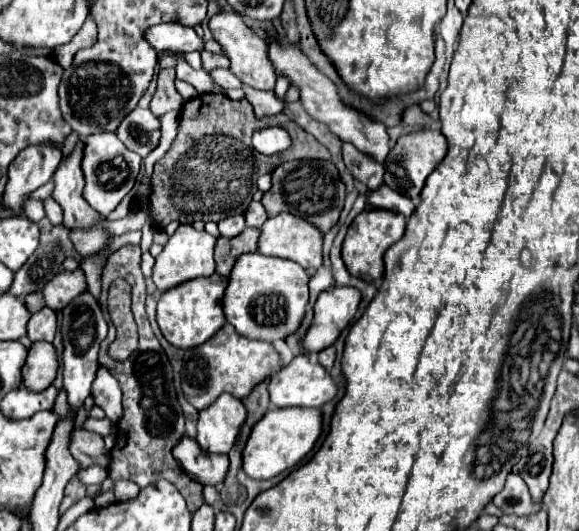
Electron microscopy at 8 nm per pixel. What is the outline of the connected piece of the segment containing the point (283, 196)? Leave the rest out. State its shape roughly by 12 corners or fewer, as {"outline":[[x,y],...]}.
{"outline":[[332,161],[274,169],[262,205],[322,233],[336,225],[346,187]]}

